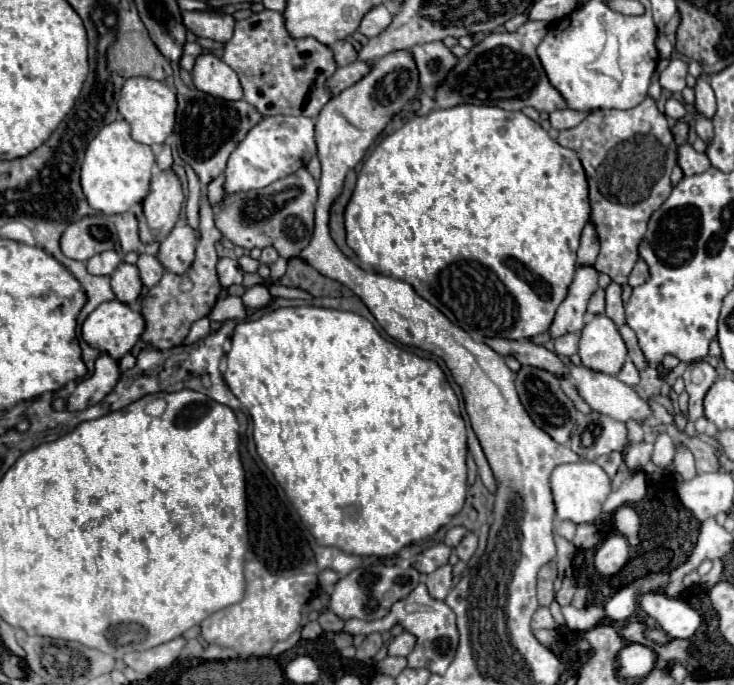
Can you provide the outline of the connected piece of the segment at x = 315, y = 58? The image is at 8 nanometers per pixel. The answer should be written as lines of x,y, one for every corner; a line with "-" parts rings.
264,9
244,21
238,21
232,39
224,45
222,61
236,71
244,89
244,99
264,117
316,117
334,97
326,87
326,81
338,69
332,49
324,49
324,45
314,37
290,37
284,15
278,11

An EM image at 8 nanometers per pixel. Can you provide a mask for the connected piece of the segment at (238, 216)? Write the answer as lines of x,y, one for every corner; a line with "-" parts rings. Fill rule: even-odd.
300,167
290,177
284,177
264,189
256,191
240,191
240,193
226,193
224,191
224,175
216,177
208,185
208,199
214,209
214,221
220,233
230,239
236,247
242,249
264,249
274,247
280,257
292,259
310,243
314,231
314,203
318,195
316,179

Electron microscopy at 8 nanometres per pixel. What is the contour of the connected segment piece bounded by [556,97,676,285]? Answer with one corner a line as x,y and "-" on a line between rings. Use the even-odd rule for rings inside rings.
646,97
640,105
628,109
628,111
618,111
618,109
592,111
580,125
560,131
556,141
562,147
578,153
578,157
584,165
586,177
588,177
590,205
592,205
590,219
596,225
598,239
600,239
600,255
598,255
594,267
600,273
610,275
614,283
626,285
628,275
630,275
634,263
638,261
638,243
642,241
642,237
646,233
648,219
672,191
670,173
676,165
676,143
670,133
668,121
658,111
656,101

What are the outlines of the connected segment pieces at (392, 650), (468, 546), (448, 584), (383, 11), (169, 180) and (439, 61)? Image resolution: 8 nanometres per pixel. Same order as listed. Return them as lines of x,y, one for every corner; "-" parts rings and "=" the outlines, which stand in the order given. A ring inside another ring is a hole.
404,631
402,635
392,639
392,643
388,645
388,655
402,655
402,657
406,657
414,649
414,645
416,645
416,637
412,633
=
470,531
470,533
460,541
460,545
456,547
456,553
458,553
460,561
468,561
468,559
474,555
476,547
478,547
478,537
=
444,565
426,577
428,577
426,579
428,593
434,599
444,599
448,595
448,591
452,589
452,567
450,565
=
380,5
368,11
368,15
362,19
360,33
364,33
370,39
370,37
380,35
390,23
392,23
392,13
386,9
386,5
=
172,169
156,173
150,183
150,193
142,203
144,219
140,221
140,239
144,243
166,239
178,221
182,203
184,193
178,175
=
432,41
424,45
416,45
410,49
418,73
420,73
420,83
424,87
436,87
444,75
456,65
456,57
450,53
448,47
444,47
442,41

